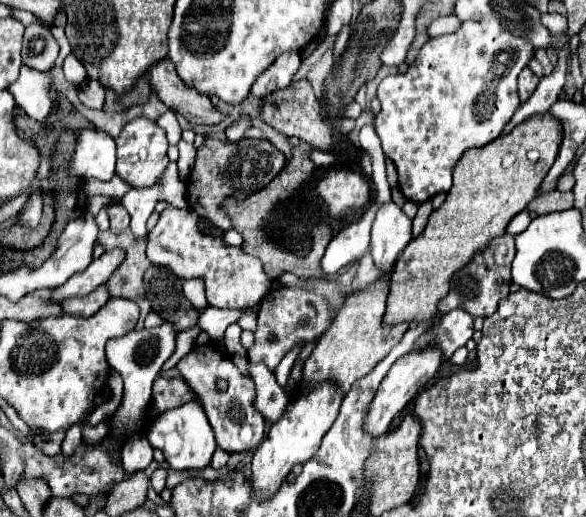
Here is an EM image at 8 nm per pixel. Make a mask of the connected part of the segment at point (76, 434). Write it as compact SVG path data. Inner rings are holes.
M75 424L71 426L65 435L65 438L61 444L61 449L63 455L66 459L69 459L74 452L74 449L77 445L82 441L82 436L80 436L80 432L83 430L83 426Z

